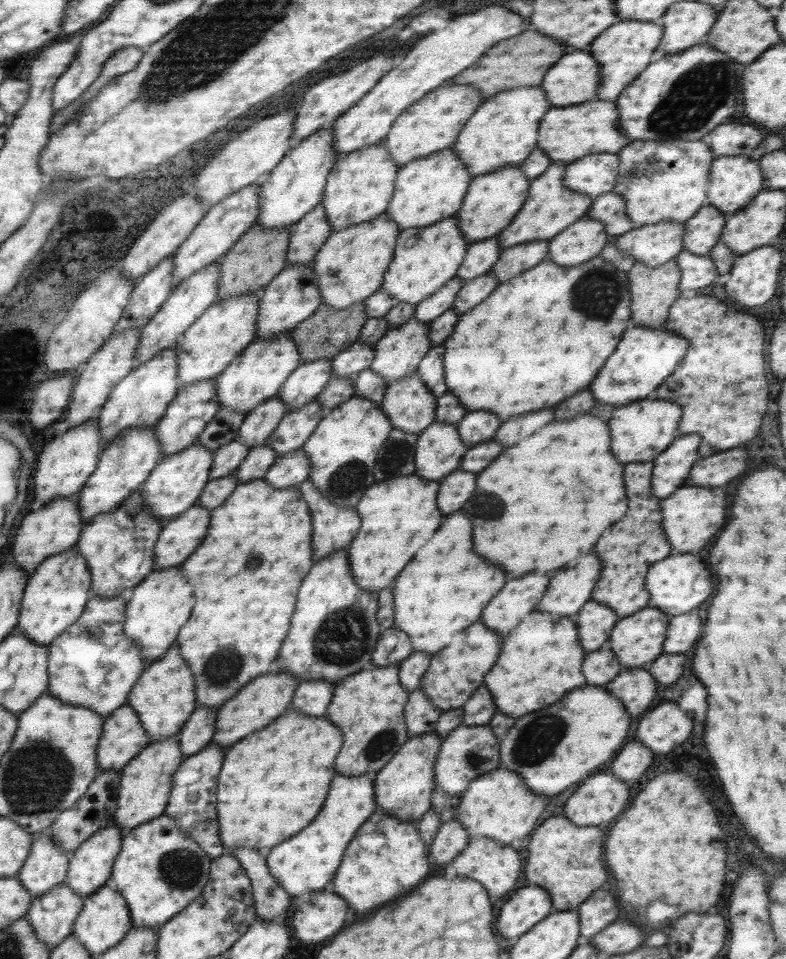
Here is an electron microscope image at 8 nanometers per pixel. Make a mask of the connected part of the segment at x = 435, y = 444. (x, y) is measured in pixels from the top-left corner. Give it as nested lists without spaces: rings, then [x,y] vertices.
[[[434,421],[418,435],[415,474],[424,480],[439,482],[459,469],[466,451],[458,434],[458,424]]]

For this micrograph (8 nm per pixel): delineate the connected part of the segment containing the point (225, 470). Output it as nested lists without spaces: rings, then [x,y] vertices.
[[[238,438],[215,450],[212,453],[213,463],[210,467],[209,480],[218,480],[218,478],[233,474],[245,460],[248,451],[248,446],[244,446]]]

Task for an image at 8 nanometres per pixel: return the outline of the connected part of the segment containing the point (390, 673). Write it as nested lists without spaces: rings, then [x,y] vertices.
[[[398,664],[372,666],[370,670],[360,670],[356,674],[348,676],[348,680],[342,678],[339,680],[340,684],[335,683],[332,704],[328,706],[328,720],[336,728],[340,728],[340,732],[344,736],[344,744],[342,744],[336,764],[334,764],[336,774],[340,774],[340,776],[360,776],[360,774],[374,776],[408,740],[409,734],[405,723],[404,709],[409,694],[400,684],[398,671],[400,671]]]

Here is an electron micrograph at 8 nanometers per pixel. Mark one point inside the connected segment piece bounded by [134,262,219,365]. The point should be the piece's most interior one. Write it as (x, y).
(187, 302)

